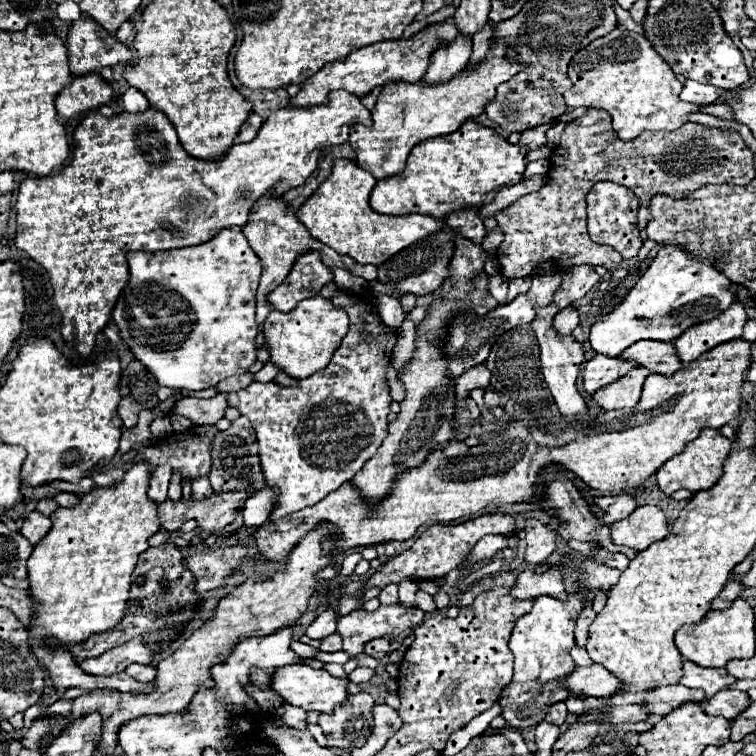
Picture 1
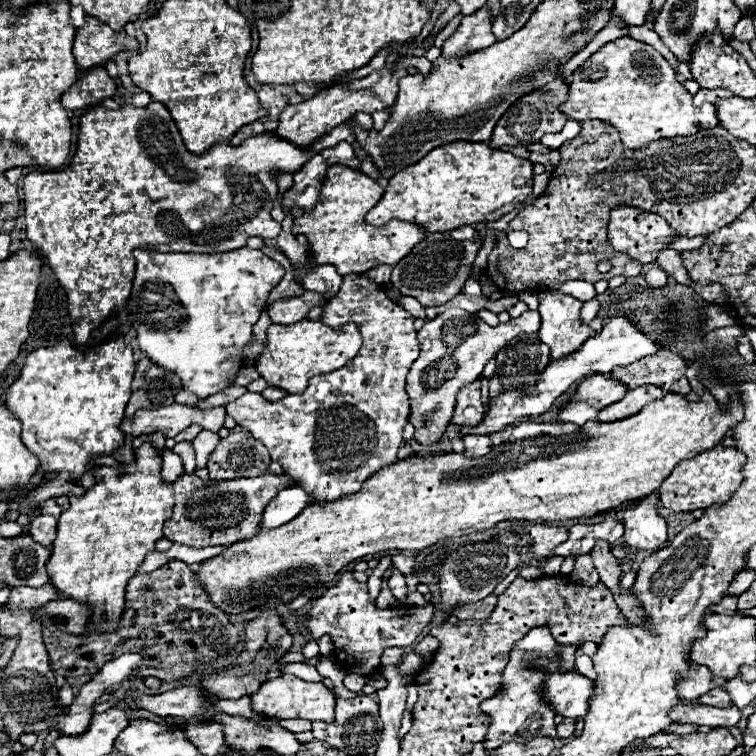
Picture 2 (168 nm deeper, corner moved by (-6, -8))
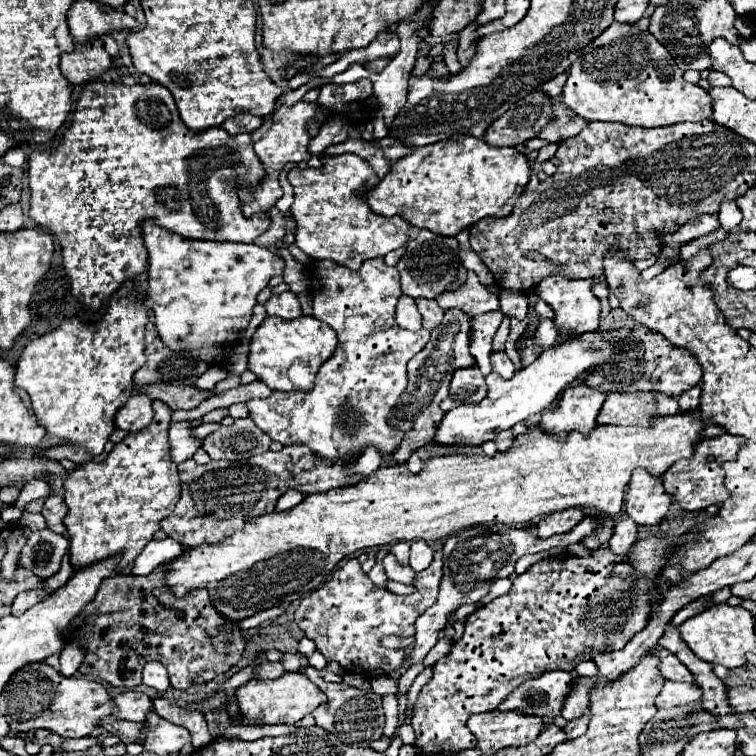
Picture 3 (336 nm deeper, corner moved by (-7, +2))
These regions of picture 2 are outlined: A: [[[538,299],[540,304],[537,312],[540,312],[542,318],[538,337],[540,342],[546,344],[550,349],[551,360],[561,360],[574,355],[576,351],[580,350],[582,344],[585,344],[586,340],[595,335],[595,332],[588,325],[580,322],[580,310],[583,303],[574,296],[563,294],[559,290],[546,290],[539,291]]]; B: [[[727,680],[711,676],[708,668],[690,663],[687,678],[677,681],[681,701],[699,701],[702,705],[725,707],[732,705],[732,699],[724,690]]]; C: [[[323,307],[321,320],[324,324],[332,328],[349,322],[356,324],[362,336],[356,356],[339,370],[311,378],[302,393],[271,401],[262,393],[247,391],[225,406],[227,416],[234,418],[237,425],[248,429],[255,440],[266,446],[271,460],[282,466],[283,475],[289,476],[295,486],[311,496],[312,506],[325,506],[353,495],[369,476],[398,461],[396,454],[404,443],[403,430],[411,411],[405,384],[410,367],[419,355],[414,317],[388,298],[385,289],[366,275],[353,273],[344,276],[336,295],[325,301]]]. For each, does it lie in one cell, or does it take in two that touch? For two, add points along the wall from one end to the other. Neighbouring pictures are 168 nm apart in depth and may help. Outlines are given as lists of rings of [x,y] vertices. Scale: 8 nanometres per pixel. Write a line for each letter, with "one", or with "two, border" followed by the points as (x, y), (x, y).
A: one
B: two, border (723, 687), (718, 686), (710, 689), (695, 699)
C: one

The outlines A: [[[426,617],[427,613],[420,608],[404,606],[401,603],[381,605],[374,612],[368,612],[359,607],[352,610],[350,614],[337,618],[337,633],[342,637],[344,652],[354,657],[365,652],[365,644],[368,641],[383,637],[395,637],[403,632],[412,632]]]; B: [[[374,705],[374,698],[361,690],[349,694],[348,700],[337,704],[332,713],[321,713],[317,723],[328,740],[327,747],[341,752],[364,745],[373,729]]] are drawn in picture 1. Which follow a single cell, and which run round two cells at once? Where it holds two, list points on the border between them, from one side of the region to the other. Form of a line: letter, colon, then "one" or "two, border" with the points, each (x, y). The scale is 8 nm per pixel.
A: one
B: one

